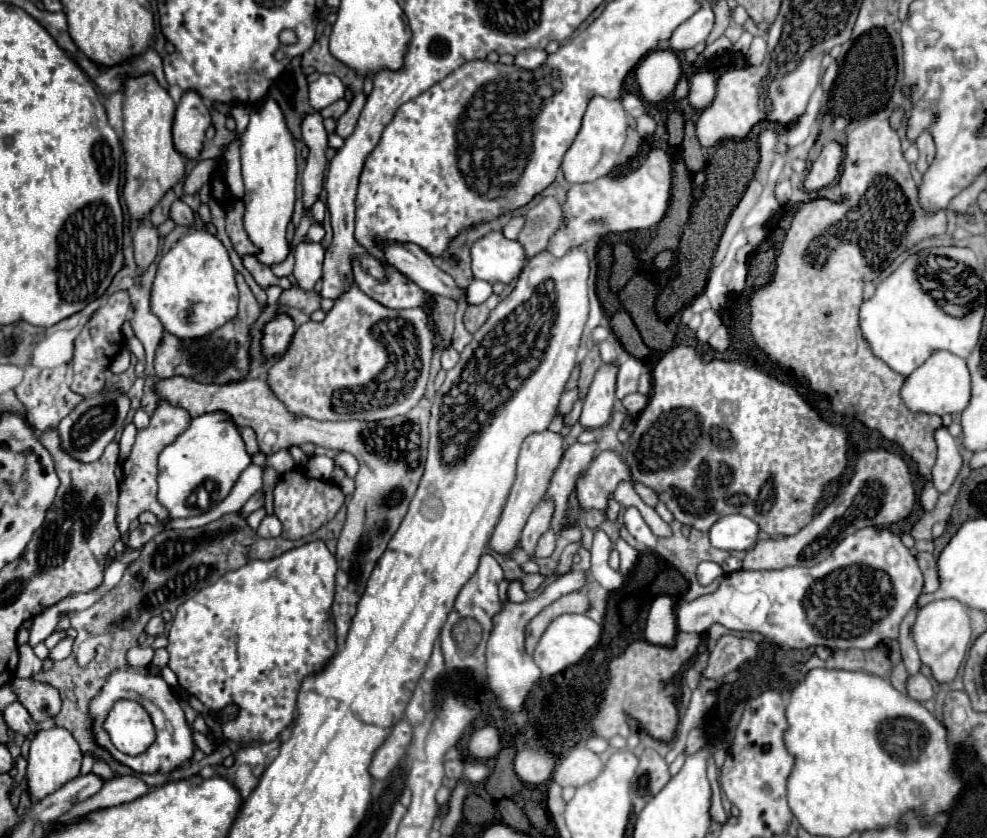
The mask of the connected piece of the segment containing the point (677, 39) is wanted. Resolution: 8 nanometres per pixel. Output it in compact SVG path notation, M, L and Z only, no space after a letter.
M704 5L690 19L686 19L682 25L678 25L678 29L672 33L672 37L660 45L668 47L672 51L690 49L708 39L712 25L714 25L714 13L710 7Z

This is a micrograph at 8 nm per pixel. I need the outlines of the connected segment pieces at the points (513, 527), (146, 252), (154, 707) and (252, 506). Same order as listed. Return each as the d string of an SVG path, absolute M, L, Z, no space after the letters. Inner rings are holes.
M550 429L540 431L540 433L532 433L524 439L522 443L522 451L518 457L518 471L516 471L516 481L512 485L510 497L506 501L506 507L502 511L500 523L496 525L496 531L490 537L490 545L492 549L500 551L500 553L510 553L514 551L514 547L520 541L520 531L528 519L528 515L534 511L534 507L540 503L540 499L544 497L544 491L550 483L550 477L562 457L564 451L564 437L560 433L552 433Z
M142 221L134 233L134 259L136 273L142 275L150 263L154 263L158 253L158 231L150 225L150 221Z
M120 669L120 671L114 671L108 677L108 683L102 687L100 695L96 695L96 699L92 699L92 703L90 703L90 715L94 717L92 731L96 735L96 741L102 747L106 747L114 755L114 759L118 759L120 763L128 765L136 773L158 773L158 771L160 773L170 773L176 767L180 767L184 761L188 761L192 757L192 753L194 753L192 729L190 729L190 725L184 719L184 711L180 709L176 693L172 691L172 687L162 677L152 677L144 669ZM120 699L128 699L128 701L140 703L148 711L148 715L150 715L150 719L154 723L154 729L156 729L154 743L144 753L140 753L138 757L132 757L132 755L126 755L126 753L118 751L112 745L110 735L104 731L104 721L108 719L112 707Z
M262 491L255 493L242 507L241 516L247 518L252 512L264 506L265 497Z

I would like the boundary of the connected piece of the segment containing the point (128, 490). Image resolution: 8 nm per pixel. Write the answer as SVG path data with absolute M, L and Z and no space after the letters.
M158 401L158 407L150 419L150 425L146 429L138 431L132 453L122 465L124 481L122 481L122 489L120 489L118 515L116 515L116 527L118 527L120 535L128 533L130 521L134 521L136 515L140 515L142 511L152 511L160 521L164 521L168 517L168 509L158 501L158 495L156 495L158 493L158 485L156 485L158 455L166 445L170 445L188 427L188 423L190 423L190 415L184 409L172 407L170 403L164 403L164 401Z

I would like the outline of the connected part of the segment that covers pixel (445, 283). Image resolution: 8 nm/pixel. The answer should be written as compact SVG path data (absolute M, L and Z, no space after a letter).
M396 243L384 249L388 263L402 271L408 279L420 285L430 295L442 295L454 301L466 299L466 289L458 287L450 275L440 271L434 261L414 243Z

